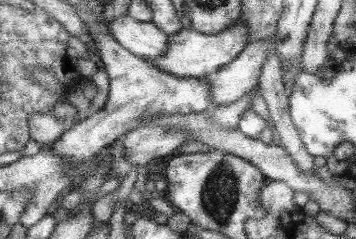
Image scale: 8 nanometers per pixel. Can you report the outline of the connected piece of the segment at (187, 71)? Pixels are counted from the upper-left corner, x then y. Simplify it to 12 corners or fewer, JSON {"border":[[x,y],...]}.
{"border":[[242,18],[216,35],[183,28],[151,62],[173,76],[203,79],[248,44]]}

